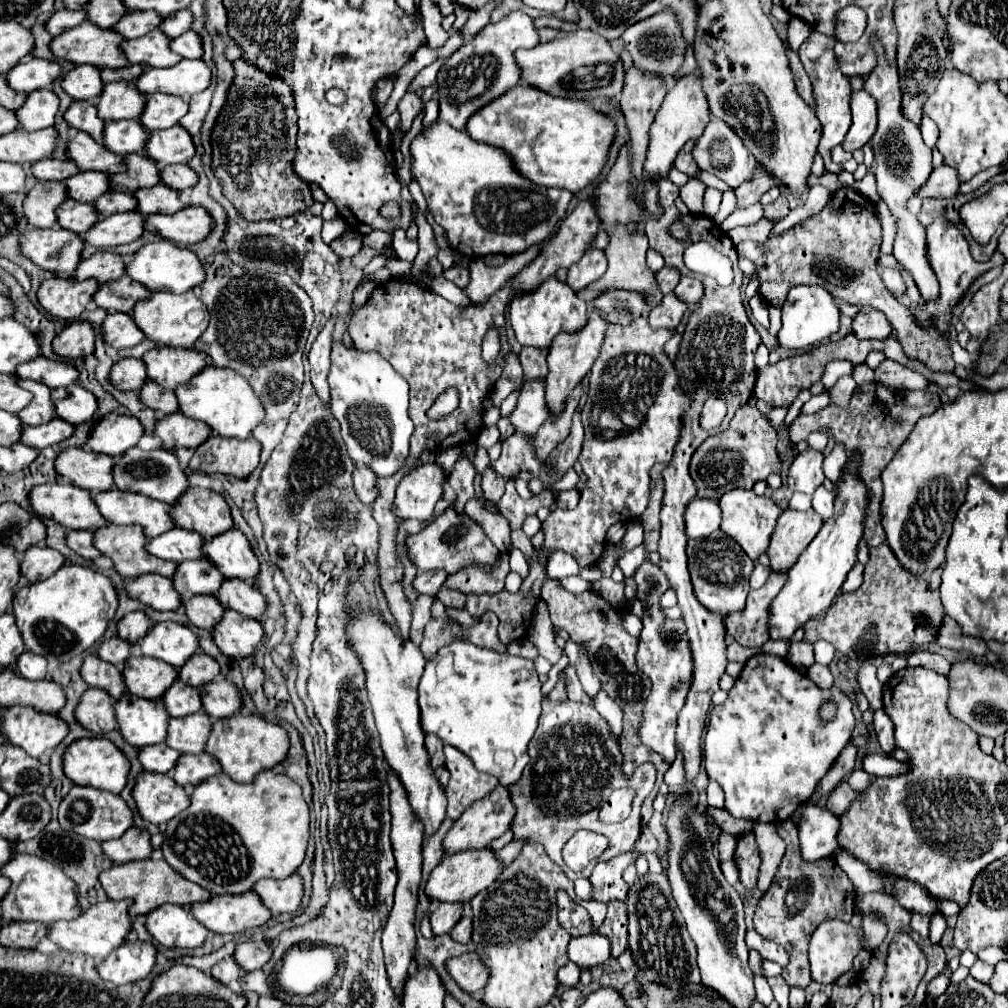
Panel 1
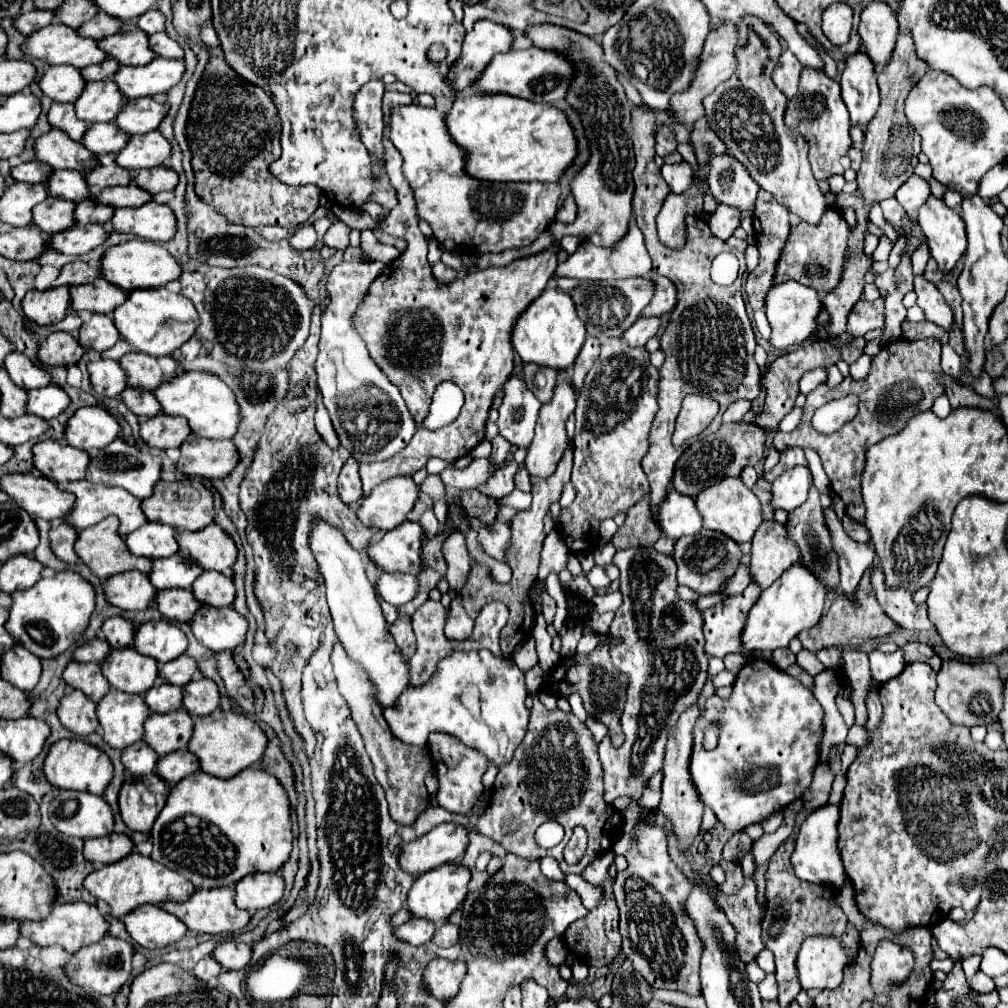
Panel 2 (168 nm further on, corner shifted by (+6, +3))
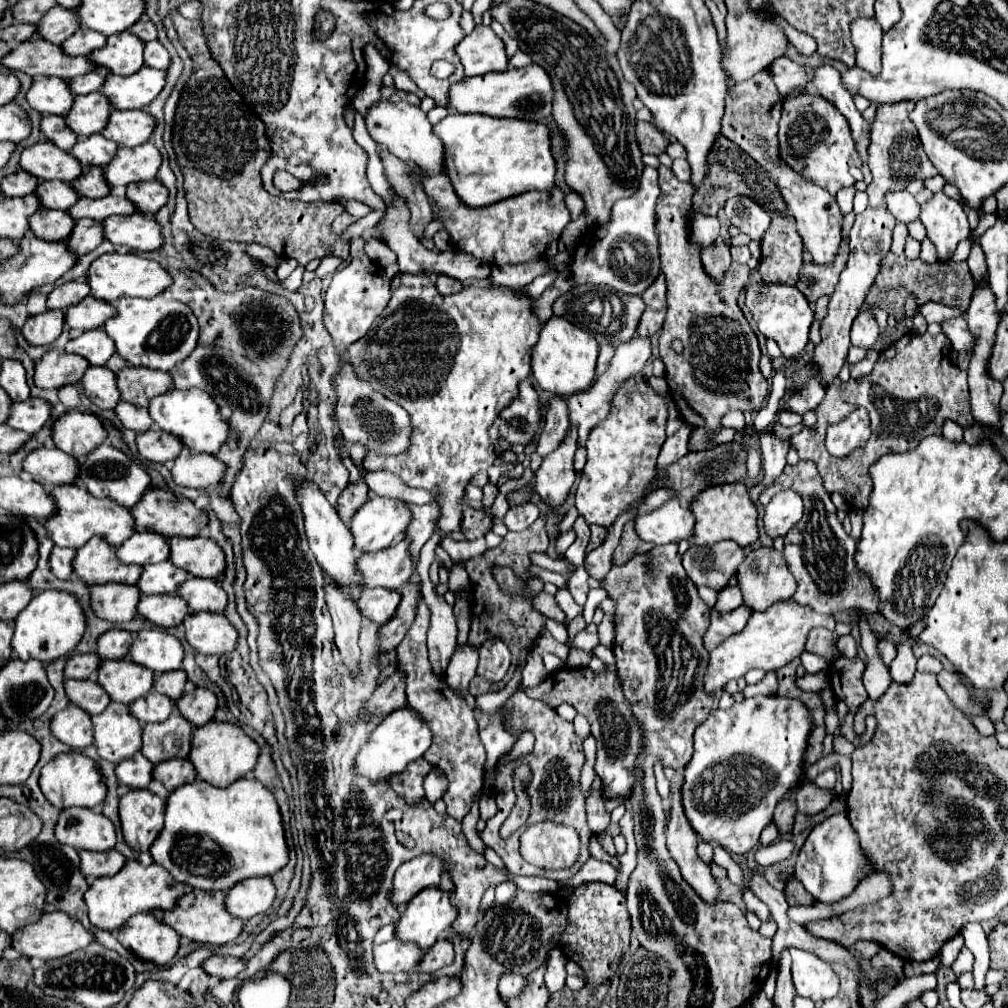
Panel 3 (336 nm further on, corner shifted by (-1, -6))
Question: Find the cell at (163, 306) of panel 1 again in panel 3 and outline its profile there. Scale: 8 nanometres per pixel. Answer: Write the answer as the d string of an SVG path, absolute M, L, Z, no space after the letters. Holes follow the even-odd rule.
M154 296L148 300L120 298L116 302L116 314L112 318L108 318L102 328L114 340L116 354L120 354L130 366L144 366L144 368L154 368L154 370L162 370L162 372L170 372L178 362L188 358L192 354L192 350L196 348L196 340L198 340L198 322L196 322L196 316L192 314L192 310L186 304L172 300L172 298L164 298L164 296Z

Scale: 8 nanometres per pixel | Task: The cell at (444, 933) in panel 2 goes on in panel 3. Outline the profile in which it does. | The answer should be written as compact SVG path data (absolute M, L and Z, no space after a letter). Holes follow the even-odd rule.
M440 938L430 950L426 950L426 954L422 956L422 962L418 962L416 972L426 972L432 974L436 970L440 970L446 964L452 964L454 960L454 948L448 940Z

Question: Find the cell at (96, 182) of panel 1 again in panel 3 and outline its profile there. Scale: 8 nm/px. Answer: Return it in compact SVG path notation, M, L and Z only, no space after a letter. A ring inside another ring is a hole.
M60 180L40 182L34 194L38 196L40 206L54 208L54 210L68 210L78 202L78 194L74 194L74 188Z

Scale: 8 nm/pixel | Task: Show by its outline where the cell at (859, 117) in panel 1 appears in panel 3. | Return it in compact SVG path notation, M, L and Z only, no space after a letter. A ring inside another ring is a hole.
M856 18L852 22L852 44L856 48L856 66L878 76L882 54L882 28L878 22L874 18Z

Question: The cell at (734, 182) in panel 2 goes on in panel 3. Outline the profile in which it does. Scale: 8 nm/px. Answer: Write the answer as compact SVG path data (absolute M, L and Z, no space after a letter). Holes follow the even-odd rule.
M730 198L724 206L724 212L732 226L736 226L742 234L748 234L750 240L756 242L764 238L764 232L770 226L768 212L750 198Z

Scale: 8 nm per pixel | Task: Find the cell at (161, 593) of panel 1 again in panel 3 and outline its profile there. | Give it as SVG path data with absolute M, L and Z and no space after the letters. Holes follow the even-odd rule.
M94 584L90 586L90 606L98 618L108 622L126 622L136 616L140 590L126 584Z

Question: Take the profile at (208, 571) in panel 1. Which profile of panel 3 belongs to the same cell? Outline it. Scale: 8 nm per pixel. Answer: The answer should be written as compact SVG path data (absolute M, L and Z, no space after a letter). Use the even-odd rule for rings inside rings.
M170 560L162 564L146 564L138 580L142 594L176 594L176 588L188 578L188 574L176 568Z

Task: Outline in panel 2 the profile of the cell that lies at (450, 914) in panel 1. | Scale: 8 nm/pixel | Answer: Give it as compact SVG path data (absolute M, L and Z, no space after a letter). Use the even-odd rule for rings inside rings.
M411 919L409 923L405 925L399 925L395 935L407 943L413 943L413 945L421 945L421 943L427 943L431 941L431 937L435 935L435 925L433 921L427 921L427 919Z

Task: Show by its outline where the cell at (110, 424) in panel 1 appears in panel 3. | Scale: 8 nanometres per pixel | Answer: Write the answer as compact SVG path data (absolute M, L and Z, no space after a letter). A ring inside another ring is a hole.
M68 410L52 424L50 436L56 448L80 460L106 440L106 430L94 414Z

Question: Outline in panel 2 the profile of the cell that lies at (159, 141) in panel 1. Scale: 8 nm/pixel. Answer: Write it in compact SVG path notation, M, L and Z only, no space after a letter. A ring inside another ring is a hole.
M151 131L151 133L145 133L145 135L135 135L127 141L127 147L121 149L119 157L117 157L117 163L125 169L131 169L131 171L139 171L139 169L149 169L149 167L157 167L157 165L163 165L167 159L171 157L171 143L161 135L161 131Z

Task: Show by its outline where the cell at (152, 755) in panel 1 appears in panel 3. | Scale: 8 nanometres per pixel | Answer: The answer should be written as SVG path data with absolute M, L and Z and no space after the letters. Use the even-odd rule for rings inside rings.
M142 752L134 754L134 758L126 758L126 762L120 762L116 766L116 778L120 784L132 788L132 790L142 790L148 788L152 780L152 762L142 756Z

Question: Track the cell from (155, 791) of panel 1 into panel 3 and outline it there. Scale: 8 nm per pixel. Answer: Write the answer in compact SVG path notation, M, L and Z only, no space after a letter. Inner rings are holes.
M130 790L120 798L120 822L126 844L146 852L164 824L166 802L150 790Z

